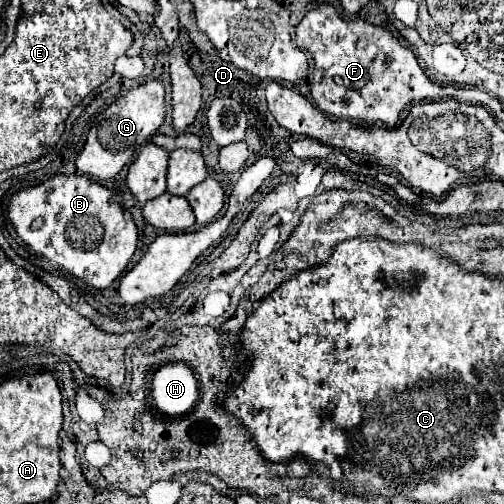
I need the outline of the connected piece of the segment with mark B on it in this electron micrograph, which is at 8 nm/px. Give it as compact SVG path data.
M54 176L40 186L20 190L12 196L8 218L14 224L18 236L38 254L66 268L72 276L84 280L94 288L108 288L128 266L138 246L138 228L132 214L122 206L122 200L112 190L100 186L88 176Z

